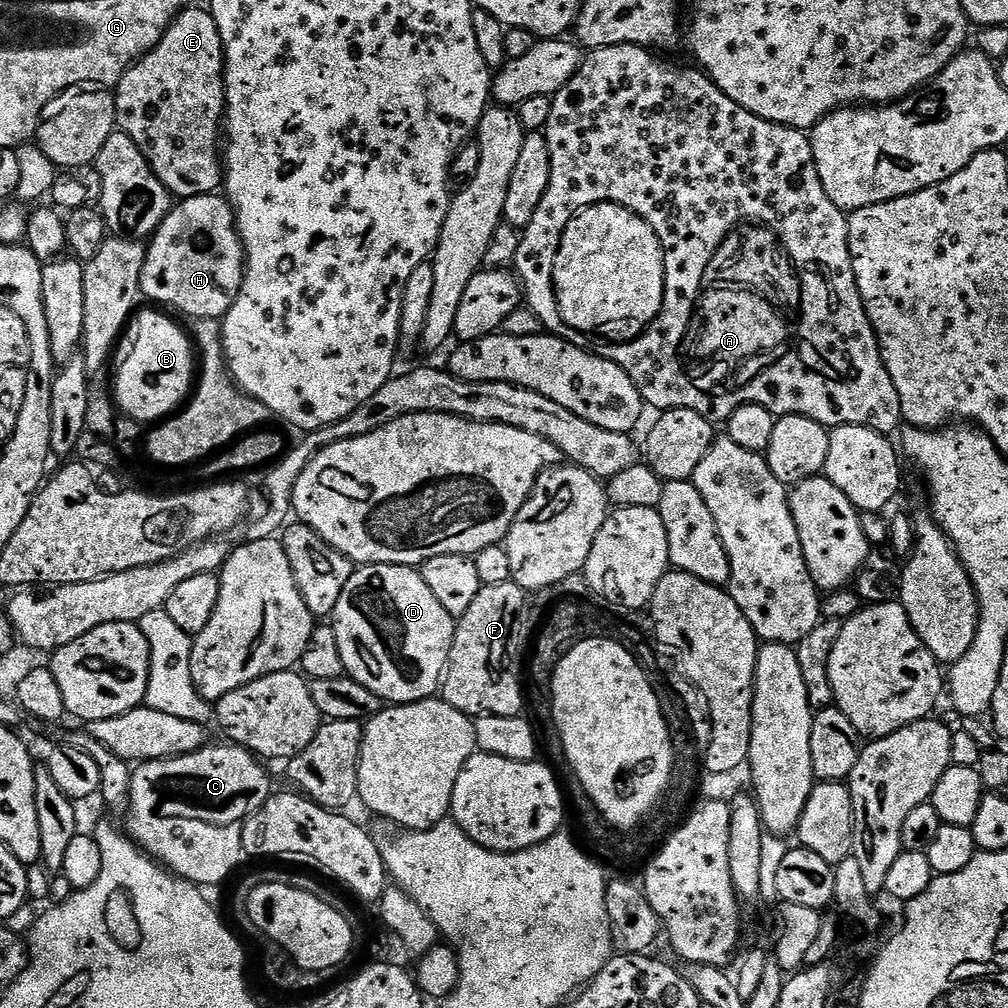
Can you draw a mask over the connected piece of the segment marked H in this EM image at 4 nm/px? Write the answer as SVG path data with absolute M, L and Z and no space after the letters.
M220 194L210 196L186 196L179 202L173 203L171 210L166 214L166 218L158 226L158 230L153 232L150 237L150 243L147 245L144 254L140 291L145 297L149 296L150 299L157 300L160 304L169 304L170 307L177 308L180 312L185 312L188 318L220 320L230 310L230 306L234 306L234 302L238 298L240 287L244 281L244 266L244 245L240 242L240 233L236 226L236 213L233 212L232 205Z

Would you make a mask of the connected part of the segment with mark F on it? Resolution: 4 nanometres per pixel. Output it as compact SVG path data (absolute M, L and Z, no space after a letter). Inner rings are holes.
M514 583L489 584L481 587L478 598L470 602L470 610L459 617L454 642L448 659L448 671L442 681L442 698L459 712L470 717L518 716L525 710L524 692L520 689L520 655L525 655L533 635L532 612L528 609L529 597L523 588Z

